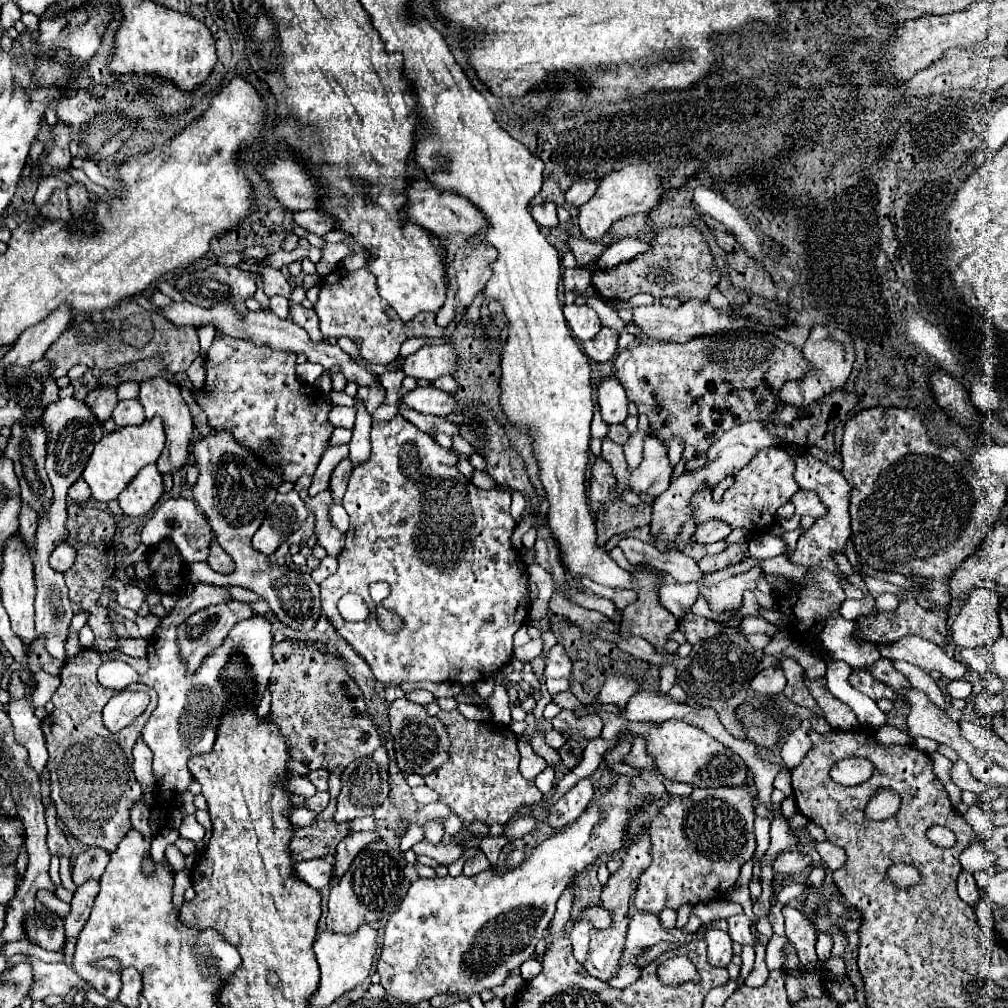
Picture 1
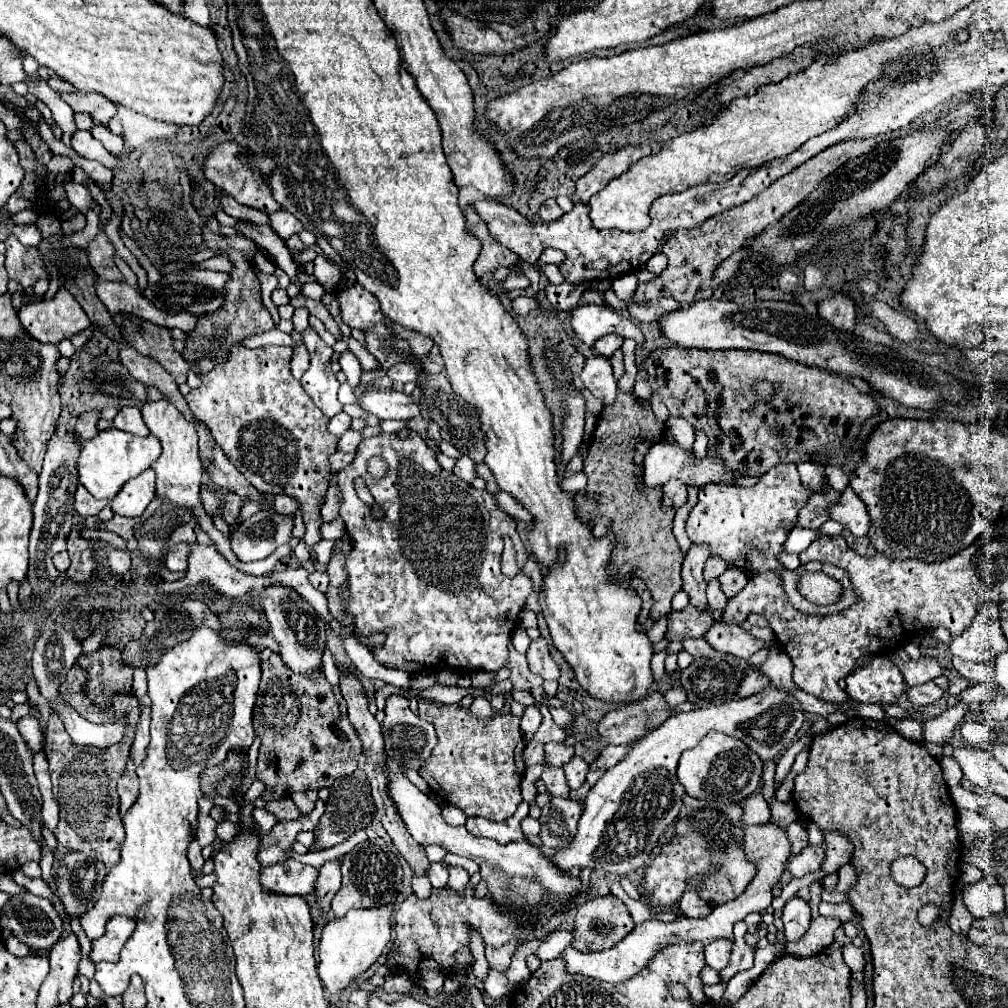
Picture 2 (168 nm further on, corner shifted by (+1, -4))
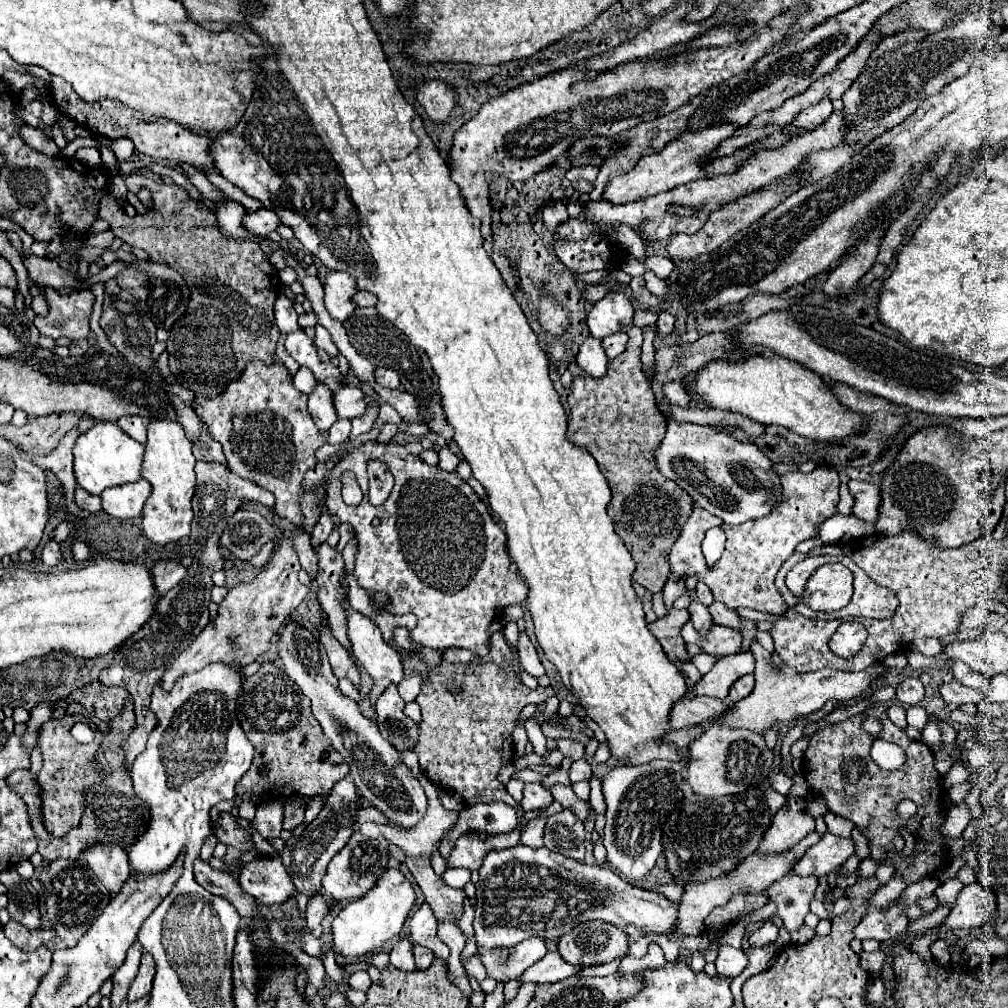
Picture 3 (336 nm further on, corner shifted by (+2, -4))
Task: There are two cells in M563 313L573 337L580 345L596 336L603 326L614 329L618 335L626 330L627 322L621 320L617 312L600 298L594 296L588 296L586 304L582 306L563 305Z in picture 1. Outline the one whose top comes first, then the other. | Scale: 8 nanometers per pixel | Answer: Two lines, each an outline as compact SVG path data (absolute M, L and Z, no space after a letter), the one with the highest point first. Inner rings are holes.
M588 296L586 298L586 305L590 308L595 309L598 318L607 328L614 329L617 334L621 334L626 330L626 323L624 320L621 320L617 312L611 309L605 302L600 298L595 298L594 296Z
M578 304L563 305L563 313L573 337L580 345L591 340L604 326L595 309L586 304L582 306L578 306Z

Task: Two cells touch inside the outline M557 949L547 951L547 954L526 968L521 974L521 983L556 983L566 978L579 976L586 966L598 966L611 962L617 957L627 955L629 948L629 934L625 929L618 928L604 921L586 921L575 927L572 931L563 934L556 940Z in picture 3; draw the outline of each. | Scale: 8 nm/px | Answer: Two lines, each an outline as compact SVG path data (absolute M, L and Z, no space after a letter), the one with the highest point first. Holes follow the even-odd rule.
M586 921L556 940L559 955L579 967L598 966L627 955L629 934L604 921Z
M558 949L547 951L547 954L526 968L521 974L521 983L556 983L566 978L579 976L584 967L567 963L567 960L559 955Z

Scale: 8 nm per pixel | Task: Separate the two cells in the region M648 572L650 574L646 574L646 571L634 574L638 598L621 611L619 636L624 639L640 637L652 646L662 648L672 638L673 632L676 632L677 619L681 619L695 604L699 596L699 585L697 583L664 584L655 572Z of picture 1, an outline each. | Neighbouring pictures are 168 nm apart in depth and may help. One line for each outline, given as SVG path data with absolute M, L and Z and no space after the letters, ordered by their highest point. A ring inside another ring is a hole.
M646 571L634 574L635 582L637 583L638 598L633 604L628 605L621 611L621 620L619 625L619 636L628 639L631 637L640 637L647 640L652 646L662 648L672 638L673 632L677 630L677 619L674 614L670 613L663 605L660 604L657 595L657 587L661 580L655 572Z
M660 583L657 587L659 602L676 619L681 619L684 613L688 613L699 596L699 585L697 583Z

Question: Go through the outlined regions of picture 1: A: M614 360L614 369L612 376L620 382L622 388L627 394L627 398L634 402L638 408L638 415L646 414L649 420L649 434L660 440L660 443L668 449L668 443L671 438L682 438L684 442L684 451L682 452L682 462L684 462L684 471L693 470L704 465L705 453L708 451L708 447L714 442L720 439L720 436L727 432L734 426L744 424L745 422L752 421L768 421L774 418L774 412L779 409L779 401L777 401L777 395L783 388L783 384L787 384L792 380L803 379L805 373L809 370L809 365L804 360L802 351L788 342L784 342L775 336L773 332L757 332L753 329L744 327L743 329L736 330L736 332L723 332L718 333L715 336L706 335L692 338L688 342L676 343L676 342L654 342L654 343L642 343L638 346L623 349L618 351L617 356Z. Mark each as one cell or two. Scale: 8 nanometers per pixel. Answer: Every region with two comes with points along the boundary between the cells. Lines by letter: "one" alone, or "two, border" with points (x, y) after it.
A: one

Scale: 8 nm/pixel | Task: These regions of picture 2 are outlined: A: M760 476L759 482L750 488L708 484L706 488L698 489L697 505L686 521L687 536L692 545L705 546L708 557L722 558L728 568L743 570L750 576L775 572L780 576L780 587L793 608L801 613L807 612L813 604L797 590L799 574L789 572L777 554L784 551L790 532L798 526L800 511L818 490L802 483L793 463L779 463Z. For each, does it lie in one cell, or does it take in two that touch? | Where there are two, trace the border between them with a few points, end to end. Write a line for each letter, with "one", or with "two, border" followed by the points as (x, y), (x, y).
A: one

